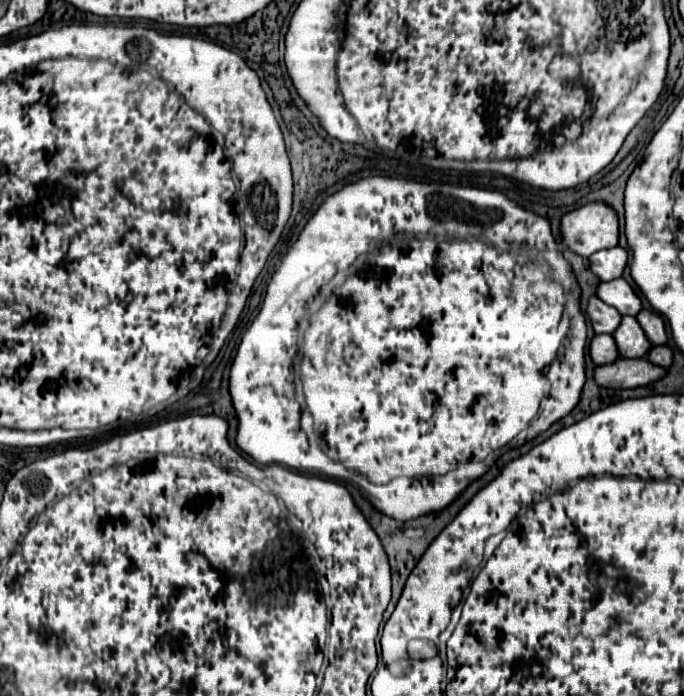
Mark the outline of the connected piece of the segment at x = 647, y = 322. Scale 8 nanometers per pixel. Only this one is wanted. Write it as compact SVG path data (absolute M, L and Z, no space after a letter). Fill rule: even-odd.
M640 311L638 315L636 315L636 319L638 319L638 323L640 323L640 327L644 329L644 333L646 333L646 337L650 339L650 343L652 345L664 345L666 343L666 329L664 329L664 321L662 321L662 317L660 315L656 315L656 313L652 313L652 311Z

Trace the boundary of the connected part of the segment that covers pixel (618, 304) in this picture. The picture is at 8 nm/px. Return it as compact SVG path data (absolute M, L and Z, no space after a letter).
M624 279L600 283L596 289L596 295L606 305L612 305L614 309L618 309L620 315L636 315L642 309L640 297L634 293L634 289Z

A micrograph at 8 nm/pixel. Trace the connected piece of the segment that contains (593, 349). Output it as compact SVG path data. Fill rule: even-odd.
M594 335L590 341L590 357L594 365L606 365L618 359L616 345L612 341L612 335Z

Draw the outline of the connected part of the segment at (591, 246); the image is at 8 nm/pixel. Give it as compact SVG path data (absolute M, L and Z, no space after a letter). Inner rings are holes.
M588 203L562 217L560 233L562 233L564 245L572 253L576 253L580 257L590 257L592 253L596 253L600 249L610 249L610 247L618 245L618 217L616 217L614 209L608 207L606 203Z

